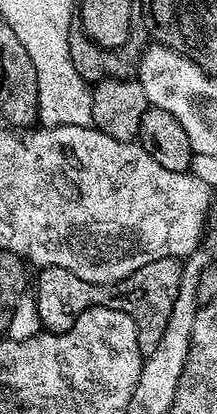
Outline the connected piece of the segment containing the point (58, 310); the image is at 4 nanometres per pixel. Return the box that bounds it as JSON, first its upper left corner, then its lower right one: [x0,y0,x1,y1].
[32,256,183,345]

